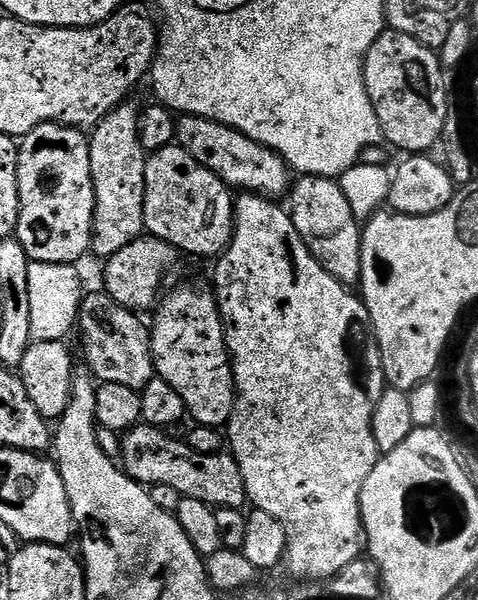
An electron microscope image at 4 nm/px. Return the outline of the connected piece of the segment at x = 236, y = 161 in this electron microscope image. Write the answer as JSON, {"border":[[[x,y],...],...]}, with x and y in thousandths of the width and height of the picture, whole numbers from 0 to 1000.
{"border":[[[379,193],[368,203],[366,240],[406,258],[406,265],[414,265],[423,278],[448,285],[448,292],[464,297],[469,307],[487,317],[563,332],[586,332],[592,322],[596,327],[605,320],[603,273],[571,248],[544,242],[513,222],[500,222],[496,215],[485,215],[477,208],[429,195]]]}

